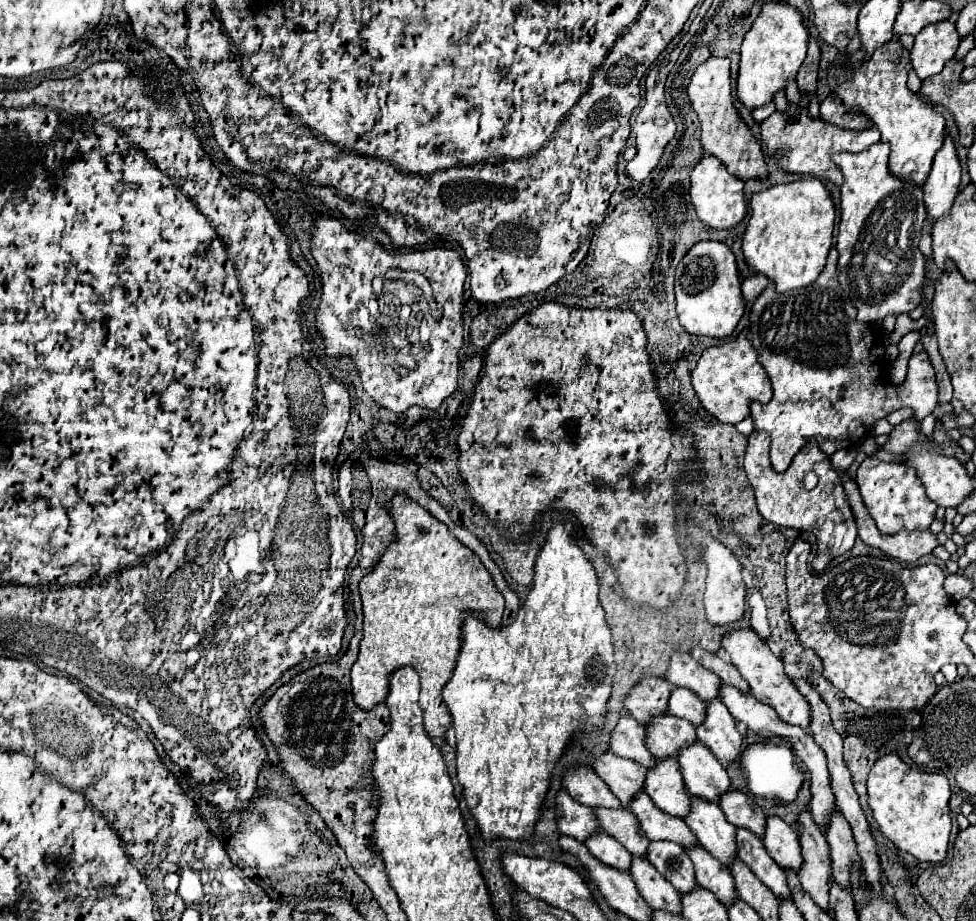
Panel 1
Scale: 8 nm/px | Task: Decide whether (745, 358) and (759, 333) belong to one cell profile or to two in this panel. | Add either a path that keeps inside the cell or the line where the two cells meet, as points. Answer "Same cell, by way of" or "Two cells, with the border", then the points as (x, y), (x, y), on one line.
Two cells, with the border (746, 332), (748, 340), (752, 343), (752, 346), (754, 346), (754, 350), (757, 354), (758, 360), (762, 363), (764, 370), (768, 372), (772, 388)

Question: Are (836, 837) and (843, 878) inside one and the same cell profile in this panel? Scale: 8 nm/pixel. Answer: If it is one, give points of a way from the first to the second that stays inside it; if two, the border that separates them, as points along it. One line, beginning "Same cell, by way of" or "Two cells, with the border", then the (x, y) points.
Same cell, by way of (842, 858)

